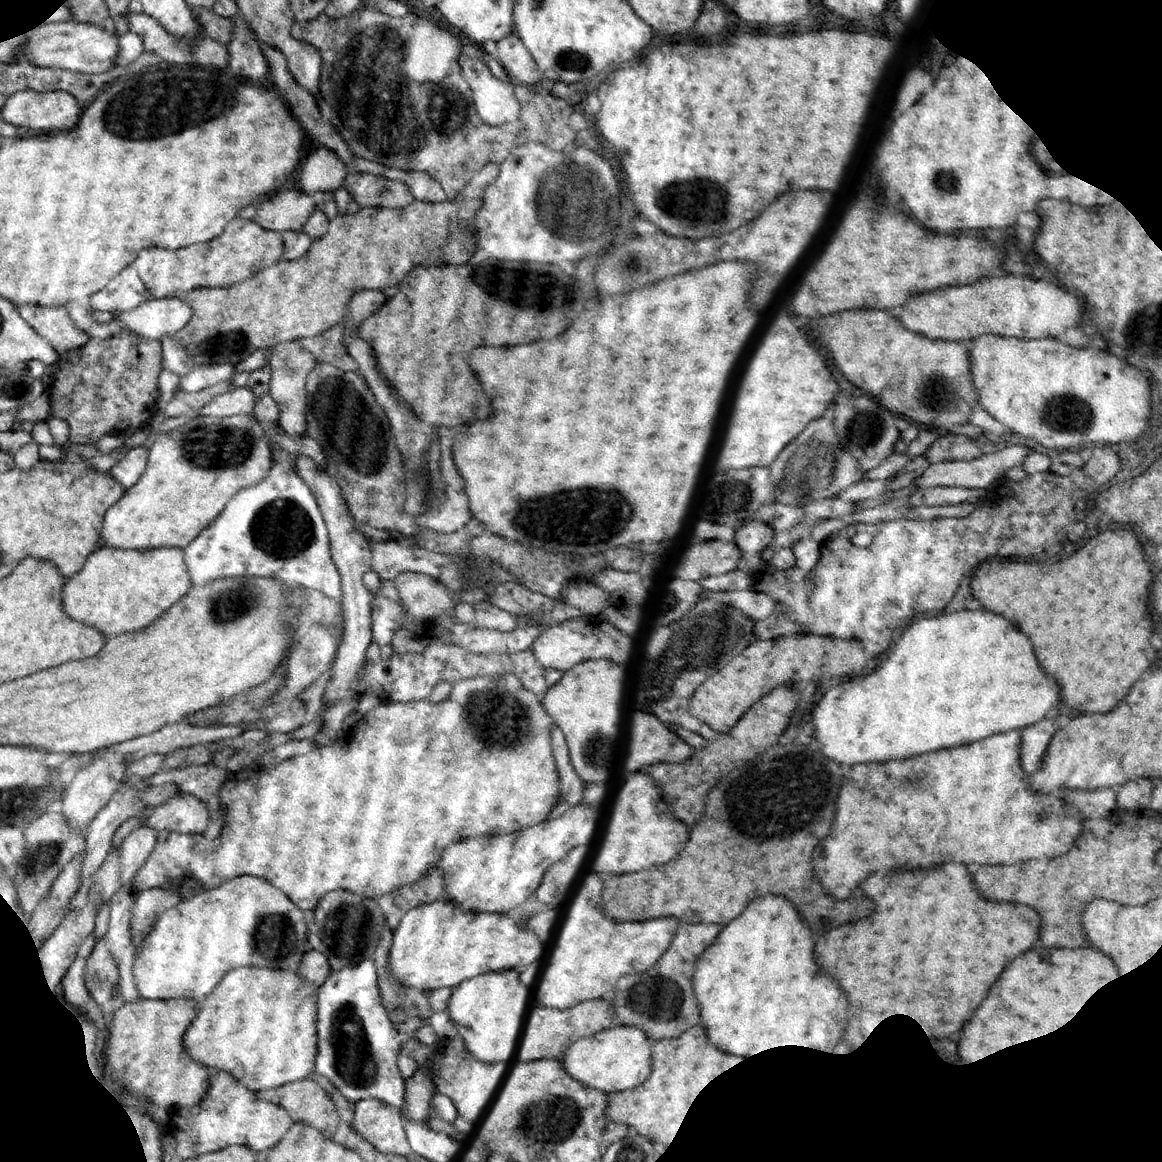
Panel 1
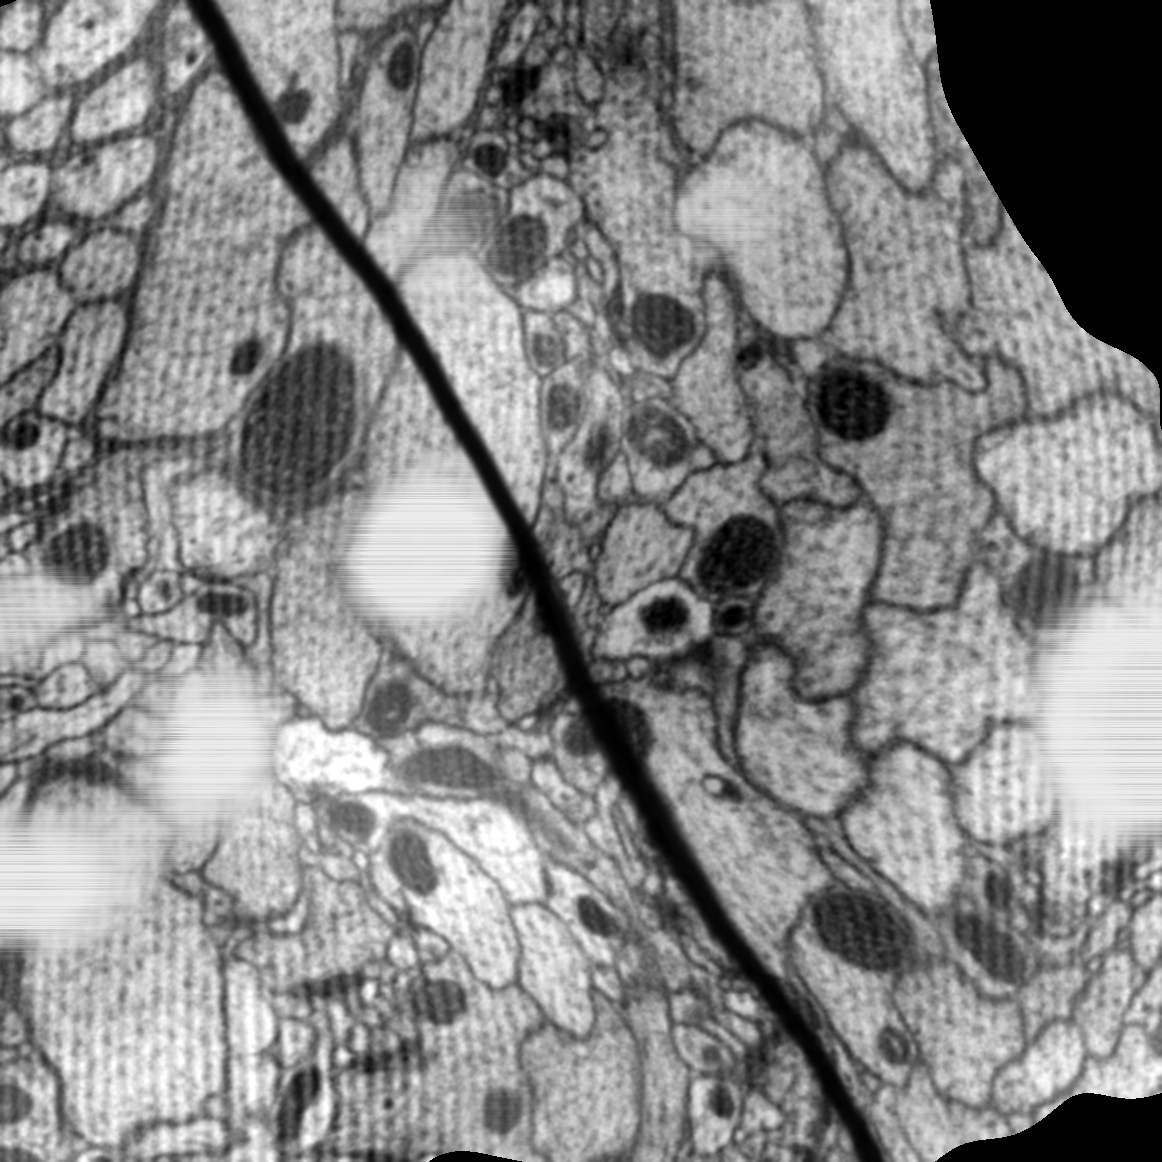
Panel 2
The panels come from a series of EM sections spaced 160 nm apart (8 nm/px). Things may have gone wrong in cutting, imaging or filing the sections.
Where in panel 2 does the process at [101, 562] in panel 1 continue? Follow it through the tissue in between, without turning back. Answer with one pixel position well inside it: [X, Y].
[555, 970]

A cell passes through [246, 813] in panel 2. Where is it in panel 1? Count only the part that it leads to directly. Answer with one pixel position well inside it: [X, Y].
[374, 248]

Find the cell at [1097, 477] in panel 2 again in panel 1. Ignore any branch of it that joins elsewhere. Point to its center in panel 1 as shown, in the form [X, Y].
[762, 994]

